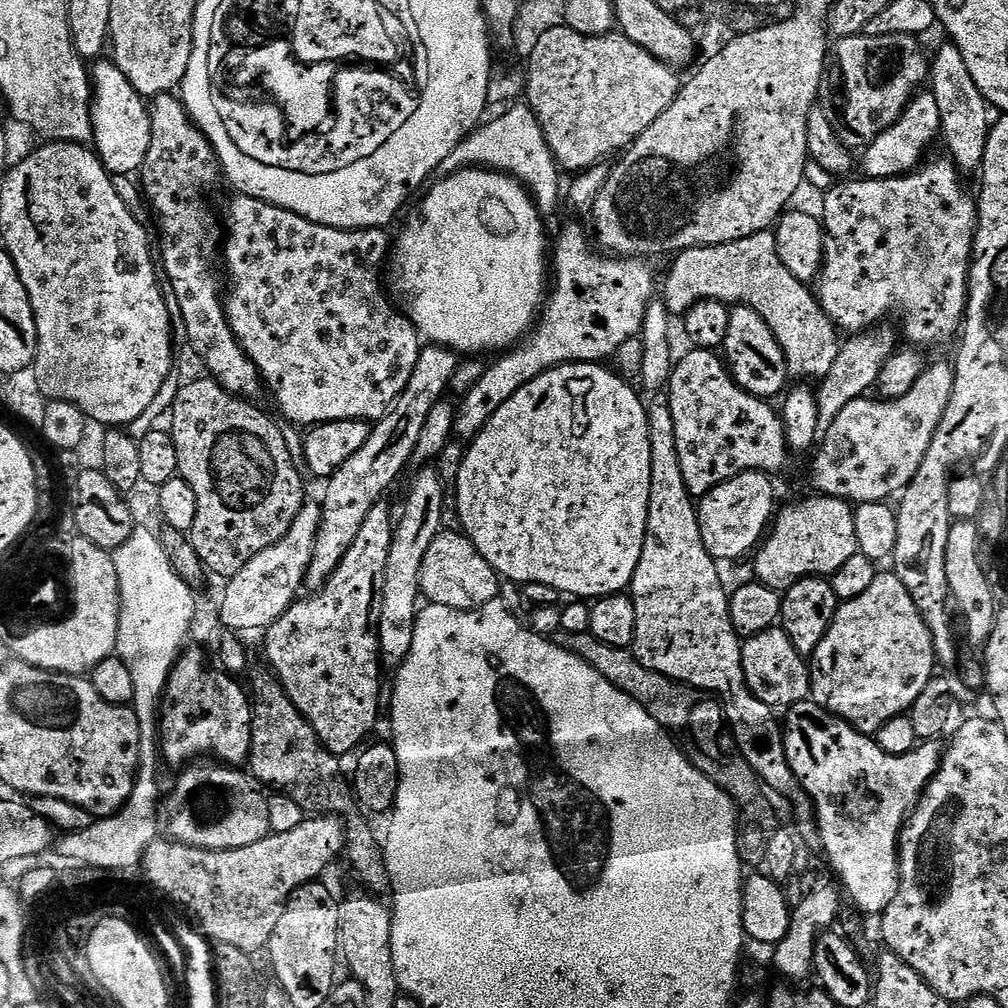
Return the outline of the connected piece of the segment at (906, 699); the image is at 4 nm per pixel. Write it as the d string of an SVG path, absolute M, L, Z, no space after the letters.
M881 571L874 578L874 582L870 582L867 590L858 594L858 598L843 601L837 607L836 616L828 627L826 638L822 638L814 654L814 668L817 673L820 671L838 691L844 692L845 698L852 700L854 707L861 708L864 712L877 708L880 711L881 721L893 720L895 716L903 716L911 709L918 694L926 690L926 682L932 680L938 668L938 661L932 635L926 626L924 616L918 610L906 586L896 577L895 571Z

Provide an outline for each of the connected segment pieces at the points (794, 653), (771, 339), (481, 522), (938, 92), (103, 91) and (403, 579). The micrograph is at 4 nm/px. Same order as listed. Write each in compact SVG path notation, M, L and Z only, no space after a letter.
M773 626L756 636L747 637L742 644L742 666L744 680L753 694L772 708L780 710L785 706L801 704L803 700L809 699L811 692L808 691L812 688L813 676L809 661L800 655L794 642L790 642L783 627Z
M736 306L731 309L729 332L723 340L722 352L736 383L752 395L773 398L772 396L778 395L781 391L780 396L789 387L790 373L784 348L770 330L768 323L757 314L755 309L747 306Z
M577 362L575 364L557 364L555 368L549 368L547 372L543 372L538 378L534 378L530 382L526 382L526 386L522 386L514 394L514 398L510 398L499 408L494 414L494 418L490 418L490 422L486 422L486 426L471 441L473 443L466 448L462 459L459 461L460 473L456 476L456 504L460 507L460 520L463 531L467 533L469 539L472 540L474 546L481 554L489 560L496 568L501 577L509 576L512 580L520 580L519 582L535 582L538 584L549 584L557 588L561 594L568 592L572 598L601 598L606 596L616 596L623 593L629 587L634 578L634 570L638 570L638 562L642 558L642 550L644 549L644 539L648 533L648 511L650 510L650 478L652 477L652 455L650 454L650 442L652 441L652 431L648 428L648 408L640 401L641 393L635 392L633 385L620 375L619 371L613 370L611 367L605 366L600 362Z
M945 42L937 52L933 64L931 61L929 78L930 90L938 103L942 140L944 136L949 150L955 154L953 154L955 163L961 169L970 168L977 171L984 161L986 142L994 123L994 110L991 104L978 90L960 49L951 42Z
M109 66L104 72L100 81L95 81L94 95L92 97L92 135L94 137L94 148L98 153L101 162L109 173L117 177L124 176L127 172L139 173L144 164L146 154L150 150L150 134L152 133L152 113L145 97L141 96L138 90L115 66Z
M424 466L416 476L404 513L399 513L392 529L390 558L386 558L384 571L384 597L380 603L380 654L385 665L399 666L412 653L414 646L414 626L422 607L420 575L426 550L444 524L444 484L432 466Z

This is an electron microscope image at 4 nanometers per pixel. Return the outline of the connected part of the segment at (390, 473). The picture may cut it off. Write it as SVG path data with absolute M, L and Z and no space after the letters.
M429 343L421 347L414 374L404 393L369 431L362 450L346 458L340 469L333 476L327 477L328 489L324 492L324 500L322 499L320 529L308 567L306 584L309 589L323 588L324 583L332 577L334 570L342 562L346 550L354 546L358 539L358 530L362 530L362 522L366 522L366 514L370 514L370 510L374 510L374 506L381 503L383 496L380 495L399 478L400 471L407 464L413 463L412 455L418 446L426 414L430 414L430 406L434 406L434 402L438 402L449 391L457 363L457 353L448 346Z

